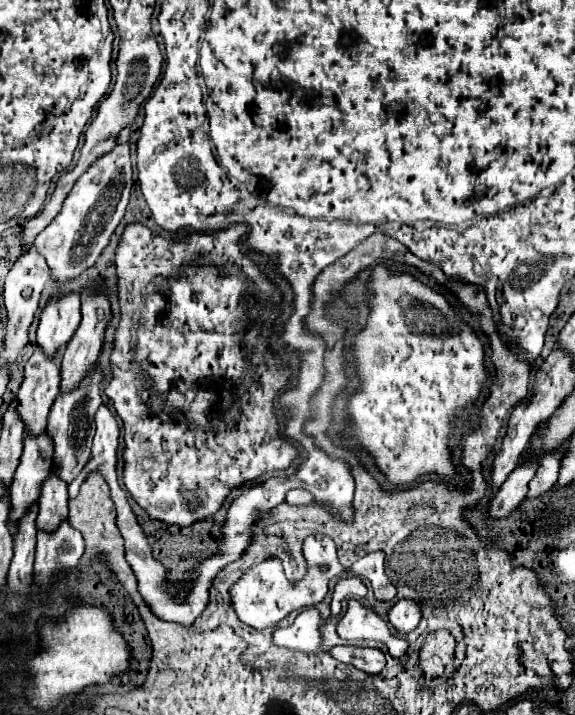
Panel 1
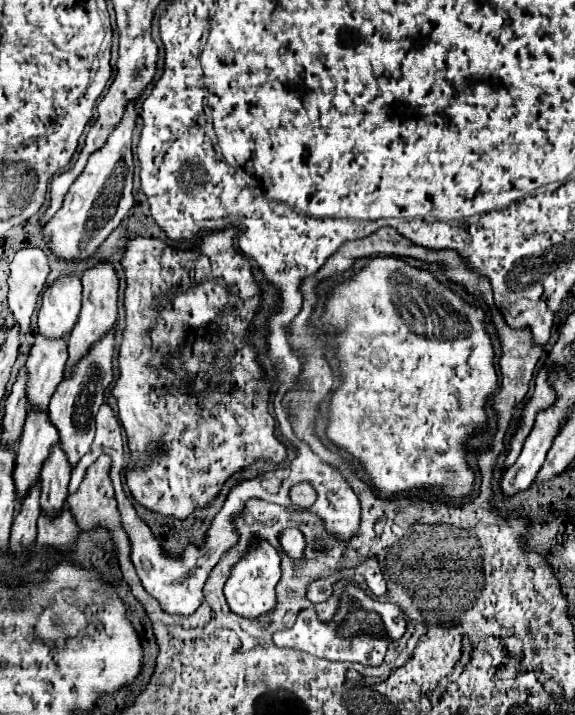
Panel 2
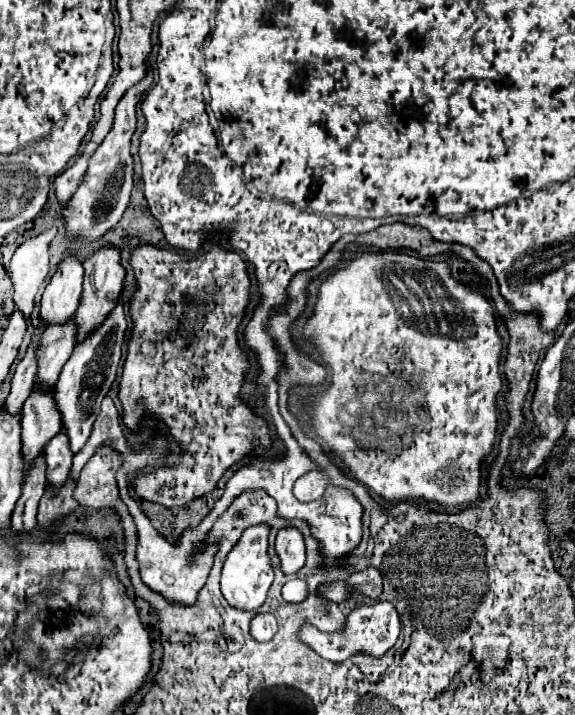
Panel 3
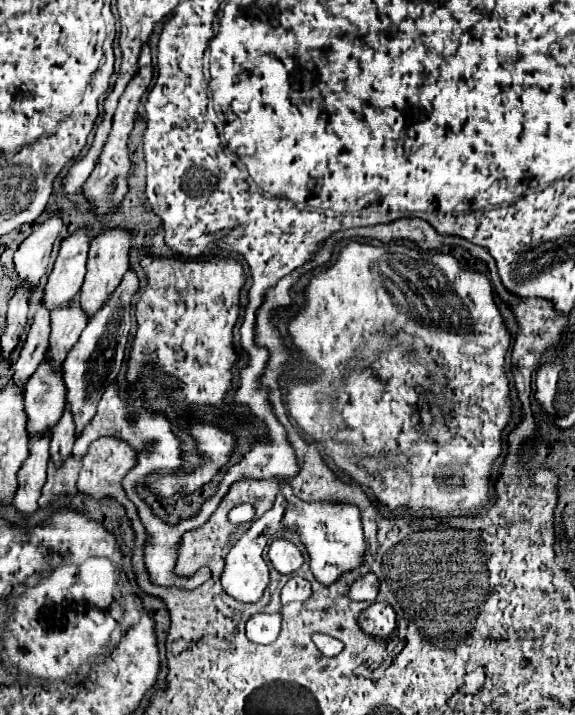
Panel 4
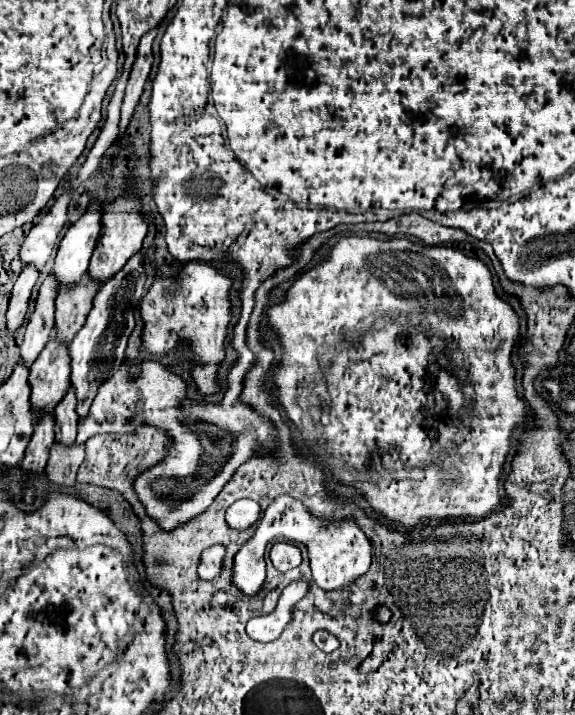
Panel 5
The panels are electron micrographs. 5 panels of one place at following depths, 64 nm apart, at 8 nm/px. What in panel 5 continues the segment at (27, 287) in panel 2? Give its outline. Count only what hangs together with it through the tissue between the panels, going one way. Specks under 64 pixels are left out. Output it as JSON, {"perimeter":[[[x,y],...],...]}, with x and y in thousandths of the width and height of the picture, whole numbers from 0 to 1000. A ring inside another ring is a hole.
{"perimeter":[[[125,266],[108,271],[108,277],[101,277],[94,283],[87,297],[52,322],[49,333],[35,344],[35,355],[31,355],[38,372],[59,372],[66,380],[77,375],[80,364],[87,361],[87,355],[94,350],[104,322],[118,310],[115,291],[122,283],[122,271],[125,271]]]}

